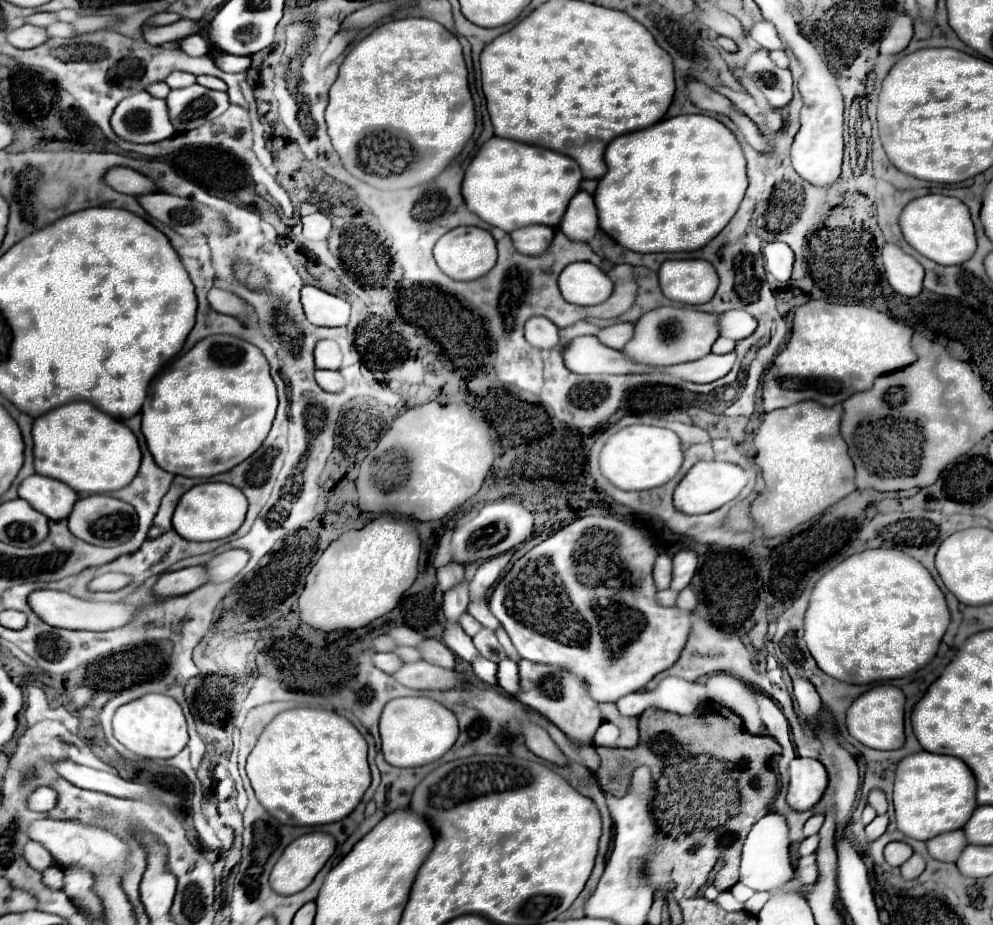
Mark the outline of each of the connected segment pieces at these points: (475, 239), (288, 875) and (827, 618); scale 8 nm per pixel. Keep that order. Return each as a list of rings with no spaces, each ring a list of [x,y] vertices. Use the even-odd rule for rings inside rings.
[[[460,226],[446,232],[434,246],[434,258],[440,270],[454,280],[482,278],[496,264],[496,240],[488,230],[476,226]]]
[[[310,832],[296,838],[282,852],[270,874],[274,892],[286,896],[304,890],[334,854],[336,840],[324,832]]]
[[[878,548],[848,556],[816,582],[804,616],[804,640],[816,664],[828,676],[846,684],[874,684],[882,680],[904,678],[924,668],[936,656],[948,622],[950,612],[946,598],[930,572],[904,552]]]

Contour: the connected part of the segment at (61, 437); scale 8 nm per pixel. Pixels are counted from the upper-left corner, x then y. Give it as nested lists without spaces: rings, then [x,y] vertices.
[[[70,402],[36,418],[32,436],[36,474],[60,480],[78,494],[120,490],[140,468],[140,448],[132,430],[88,402]]]

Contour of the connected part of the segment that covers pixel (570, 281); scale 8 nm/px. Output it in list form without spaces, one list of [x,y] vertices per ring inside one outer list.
[[[572,262],[568,264],[560,278],[562,296],[578,306],[594,306],[602,304],[610,298],[614,284],[612,280],[590,262]]]

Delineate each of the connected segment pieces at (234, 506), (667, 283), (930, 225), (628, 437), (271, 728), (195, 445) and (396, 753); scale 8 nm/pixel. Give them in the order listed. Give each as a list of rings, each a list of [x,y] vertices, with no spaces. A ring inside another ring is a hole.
[[[204,482],[190,488],[180,498],[180,504],[172,518],[172,526],[186,540],[198,540],[198,542],[220,540],[232,536],[244,524],[246,512],[248,512],[248,500],[240,492],[240,488],[224,482]]]
[[[666,260],[658,276],[664,296],[682,304],[710,302],[720,284],[716,268],[706,260]]]
[[[928,194],[928,196],[908,202],[900,214],[900,228],[906,242],[912,248],[916,248],[922,256],[942,266],[964,264],[976,252],[976,230],[970,218],[970,210],[958,198],[950,198],[942,194]]]
[[[628,426],[616,432],[602,448],[600,470],[616,488],[650,490],[672,480],[680,470],[682,460],[684,454],[680,448],[680,438],[672,430],[658,428],[658,426]]]
[[[292,708],[292,710],[284,710],[280,712],[260,734],[258,744],[254,746],[254,750],[248,756],[248,764],[246,764],[246,772],[248,778],[252,782],[252,788],[256,792],[256,798],[260,800],[260,804],[264,804],[264,808],[268,808],[268,814],[276,820],[280,820],[280,824],[292,824],[292,826],[320,826],[320,824],[330,824],[330,822],[338,822],[342,818],[346,818],[362,800],[364,792],[370,786],[370,766],[366,760],[366,750],[368,744],[362,738],[362,734],[356,730],[356,726],[352,722],[348,722],[344,716],[332,712],[332,710],[320,710],[320,708]]]
[[[216,334],[200,340],[152,380],[142,406],[142,432],[160,468],[188,478],[210,478],[232,470],[260,448],[276,406],[276,384],[264,354],[246,340]]]
[[[426,696],[394,698],[384,706],[380,716],[382,754],[388,764],[400,768],[414,768],[440,760],[454,746],[458,734],[460,730],[454,712]]]

